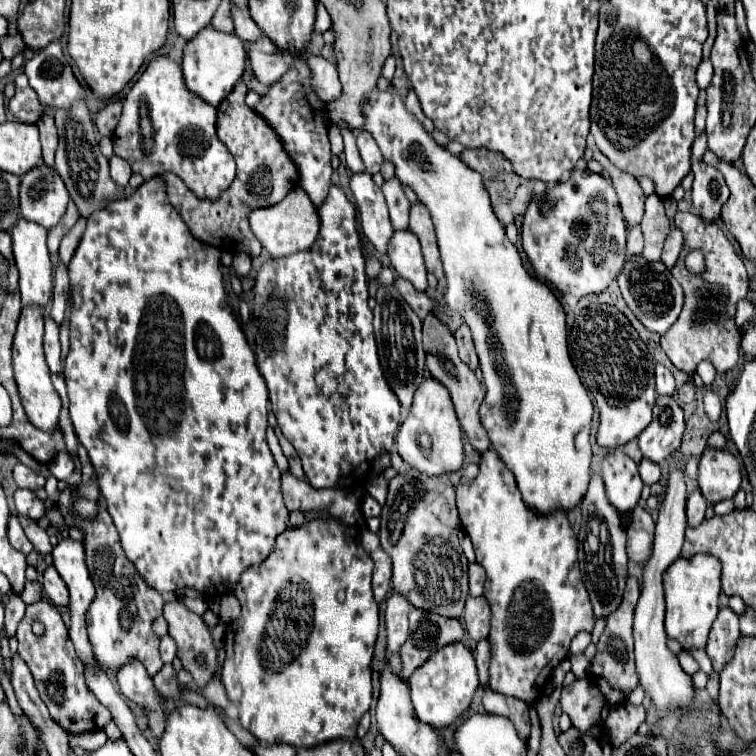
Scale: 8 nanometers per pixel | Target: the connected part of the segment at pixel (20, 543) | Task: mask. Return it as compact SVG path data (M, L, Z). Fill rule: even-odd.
M15 515L9 517L9 523L7 523L7 539L9 539L9 543L11 543L13 549L17 549L17 551L21 551L21 553L25 553L25 555L29 555L31 549L33 549L33 545L31 545L29 539L25 537L23 527L19 525L19 521L17 521Z

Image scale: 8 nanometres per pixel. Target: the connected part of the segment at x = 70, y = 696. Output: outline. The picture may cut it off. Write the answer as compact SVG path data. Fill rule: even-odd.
M47 599L27 605L27 613L17 627L17 641L19 641L19 655L31 669L35 687L37 687L43 703L49 709L49 717L61 729L65 729L71 735L77 735L77 733L87 733L87 731L99 731L111 721L109 709L105 709L101 703L97 703L95 695L87 689L87 685L83 681L83 665L73 649L67 627L65 627L59 611ZM33 621L41 621L45 625L43 637L35 637L31 633Z

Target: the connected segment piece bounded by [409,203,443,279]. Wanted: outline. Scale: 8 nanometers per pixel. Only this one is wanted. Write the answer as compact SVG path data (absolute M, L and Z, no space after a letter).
M417 203L411 207L409 229L417 235L417 239L421 243L427 271L431 271L437 279L443 279L443 265L441 265L439 247L437 247L437 239L435 239L435 227L429 217L429 211L425 211L425 205Z

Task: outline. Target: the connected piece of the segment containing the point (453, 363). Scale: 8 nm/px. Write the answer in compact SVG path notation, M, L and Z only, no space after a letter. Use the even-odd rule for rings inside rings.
M427 317L423 321L423 345L425 345L425 351L427 351L427 369L431 371L433 379L437 379L441 385L445 385L449 389L453 405L455 405L457 419L461 423L461 429L463 429L467 441L473 445L475 451L483 453L491 445L491 441L489 441L483 425L481 425L481 419L479 419L479 407L481 407L481 401L485 397L485 385L459 359L453 335L449 333L449 329L441 321L437 321L437 317Z

